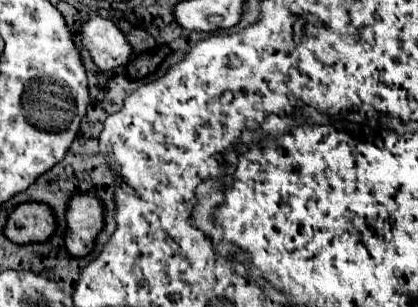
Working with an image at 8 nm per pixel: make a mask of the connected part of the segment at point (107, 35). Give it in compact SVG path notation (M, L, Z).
M91 17L81 27L83 49L89 51L91 59L101 71L123 67L131 61L133 51L125 35L109 19Z

